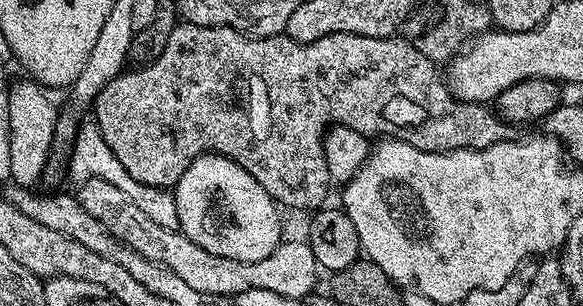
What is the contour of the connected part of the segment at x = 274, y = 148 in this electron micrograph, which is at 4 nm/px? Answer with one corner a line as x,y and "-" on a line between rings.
181,21
171,33
170,39
167,40
167,49
163,49
160,57
138,66
136,69
138,71
129,69
117,75
97,94
97,99
91,108
91,115
97,124
99,133
103,133
103,141
107,141
111,153
115,153
115,157
119,157
119,161
127,169
127,173
131,173
131,177
135,177
135,181
148,187
172,189
177,186
179,177
183,177
183,173
187,173
191,161
210,153
226,155
228,159
235,161
243,169
247,169
247,173
251,173
251,177
255,177
255,181
259,181
259,185
263,185
263,189
267,189
270,197
276,199
282,208
294,207
297,211
312,213
326,206
327,203
327,199
316,195
316,191
317,183
328,184
330,182
323,140
326,131
334,125
355,129
366,137
377,135
376,137
398,139
415,145
420,151
478,151
487,149
496,143
502,143
511,135
510,124
506,123
492,106
483,103
465,103
462,99
456,99
453,90
449,88
442,68
427,57
423,57
423,53
419,53
419,49
415,49
412,41
405,37
384,39
383,37
363,37
355,33
335,33
327,37
319,37
319,41
296,43
294,39
288,38
284,34
258,37
244,35
234,27
208,27

